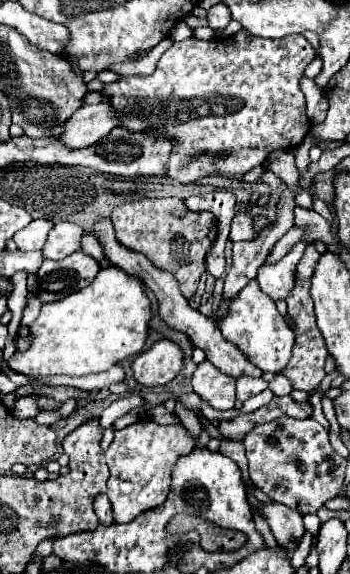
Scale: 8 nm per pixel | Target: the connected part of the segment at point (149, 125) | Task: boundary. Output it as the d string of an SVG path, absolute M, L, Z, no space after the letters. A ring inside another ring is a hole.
M239 31L233 37L225 37L225 39L217 37L217 39L211 39L211 41L201 41L201 39L189 37L181 43L173 43L173 47L163 53L163 57L161 57L161 61L159 61L153 75L149 75L149 77L121 77L117 83L105 85L103 93L109 95L111 105L115 105L115 109L119 109L119 113L123 113L123 127L127 127L127 129L151 129L151 133L159 133L159 135L167 135L167 137L177 139L177 149L175 149L175 153L171 153L171 165L169 165L169 173L167 173L167 177L171 177L173 181L191 183L195 179L207 177L211 171L221 171L227 177L235 179L235 177L251 171L255 165L263 165L271 151L295 149L303 141L303 137L307 135L311 125L309 125L309 119L305 115L305 95L299 89L299 79L303 77L303 71L311 63L313 57L315 57L315 49L309 45L309 41L303 35L289 35L289 37L283 37L283 39L261 39L261 37L251 37L251 33ZM219 151L227 151L227 157L223 161L209 157L209 155L219 153ZM195 153L209 153L209 155L201 155L193 163L187 163L187 159L193 157Z

